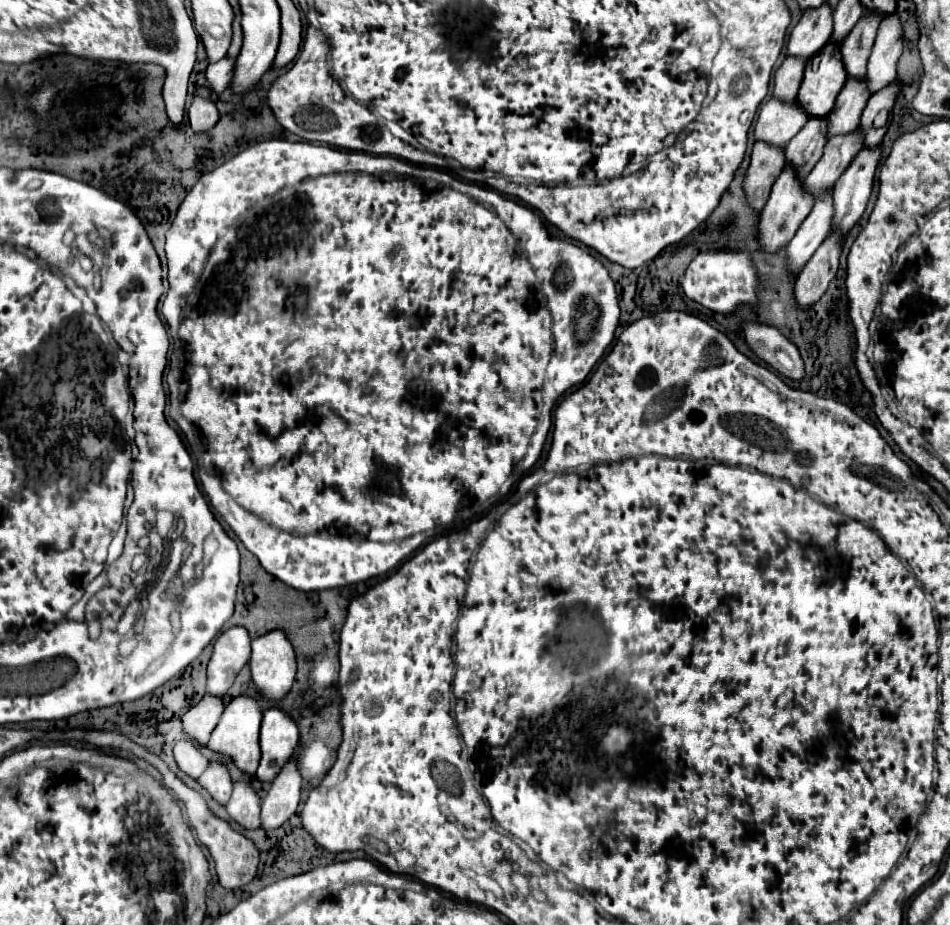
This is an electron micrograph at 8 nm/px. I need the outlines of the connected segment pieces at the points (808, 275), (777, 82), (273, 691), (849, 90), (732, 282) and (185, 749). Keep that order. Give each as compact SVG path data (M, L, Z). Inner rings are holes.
M826 237L826 241L818 247L814 257L802 269L794 283L794 299L800 309L812 307L828 289L828 283L834 279L838 269L838 257L842 251L842 243L838 237Z
M796 57L784 59L784 63L778 67L774 73L774 91L772 97L784 103L792 103L798 93L798 85L802 81L804 73L804 63L798 61Z
M270 631L252 641L252 657L248 661L252 671L252 683L258 687L258 693L270 701L280 701L288 695L294 675L296 675L296 659L294 649L282 631Z
M846 81L842 91L836 97L836 105L826 117L826 137L848 135L858 129L858 117L868 101L866 81Z
M708 251L700 253L686 269L682 279L684 293L696 303L718 311L734 313L738 305L756 303L756 269L752 267L750 255L744 251Z
M186 739L186 741L180 741L176 747L174 747L174 757L176 757L176 763L178 763L178 769L192 777L192 779L198 779L204 771L206 771L206 765L208 765L208 759L198 751L198 747Z

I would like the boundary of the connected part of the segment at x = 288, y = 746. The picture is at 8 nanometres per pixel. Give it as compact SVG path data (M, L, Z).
M272 707L264 711L262 729L260 729L260 747L262 759L256 771L256 779L262 783L272 783L274 777L282 771L282 767L294 755L298 745L298 729L292 717L280 707Z

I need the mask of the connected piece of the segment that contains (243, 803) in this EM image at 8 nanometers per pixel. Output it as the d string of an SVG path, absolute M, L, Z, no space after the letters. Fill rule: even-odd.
M242 781L234 783L234 791L226 805L226 811L242 829L260 827L260 797L250 785Z

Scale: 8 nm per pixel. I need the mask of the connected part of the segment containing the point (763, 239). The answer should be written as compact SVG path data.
M790 167L784 169L780 173L780 177L776 179L776 183L772 187L772 193L770 193L770 199L760 213L760 221L758 221L760 249L768 251L768 253L776 253L778 249L784 249L790 243L790 239L794 237L800 223L808 217L812 205L814 205L814 199L808 193L804 193L800 179L792 173Z

